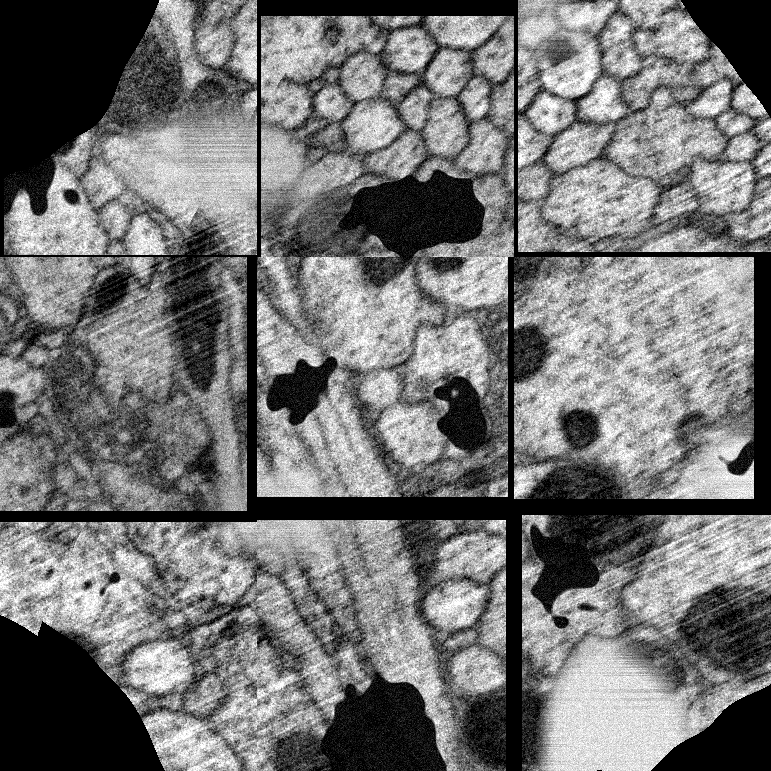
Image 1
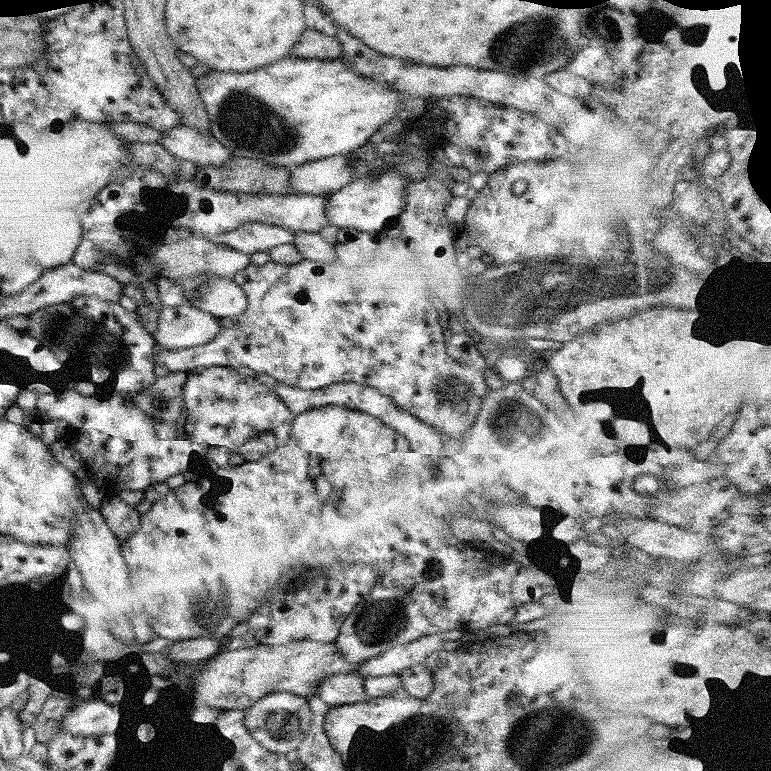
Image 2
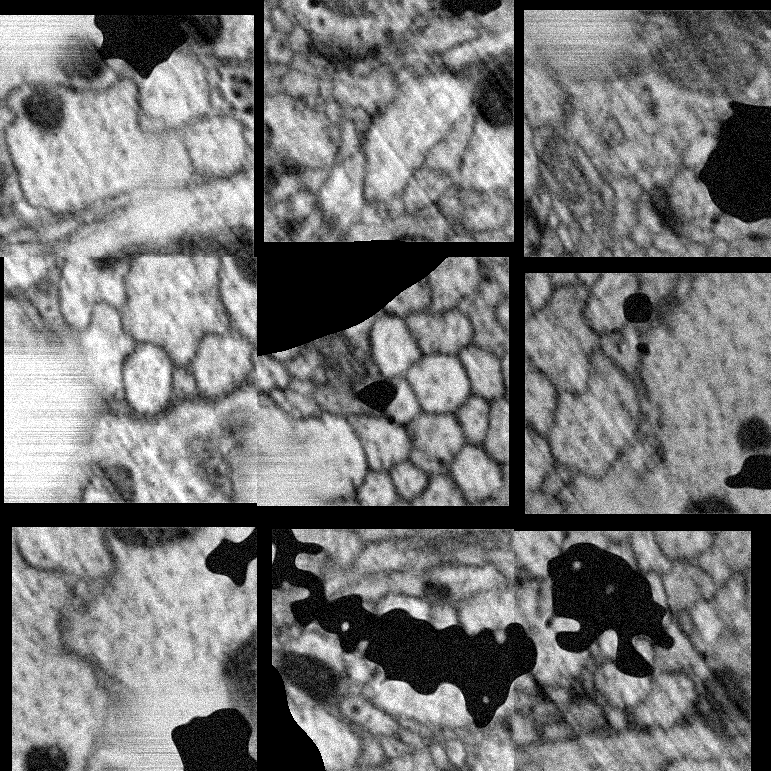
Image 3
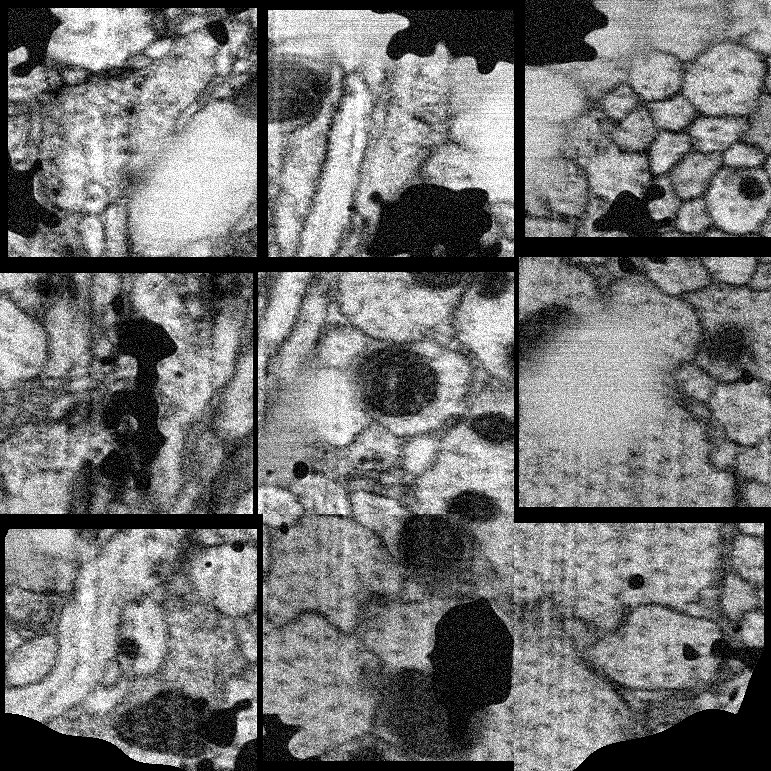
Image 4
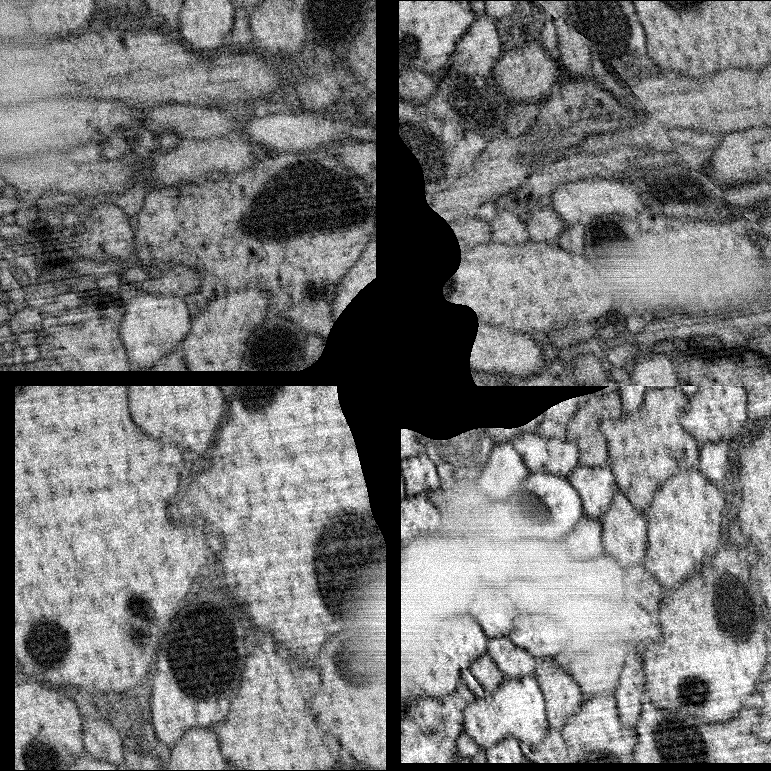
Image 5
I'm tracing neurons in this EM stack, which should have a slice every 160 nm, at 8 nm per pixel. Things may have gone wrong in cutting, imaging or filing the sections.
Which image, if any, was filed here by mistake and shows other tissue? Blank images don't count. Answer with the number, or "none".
2

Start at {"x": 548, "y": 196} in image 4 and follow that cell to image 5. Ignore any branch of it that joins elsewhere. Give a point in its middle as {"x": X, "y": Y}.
{"x": 596, "y": 669}

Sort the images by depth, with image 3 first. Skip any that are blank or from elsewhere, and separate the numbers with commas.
3, 1, 5, 4

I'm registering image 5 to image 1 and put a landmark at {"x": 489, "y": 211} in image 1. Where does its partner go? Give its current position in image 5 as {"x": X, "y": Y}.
{"x": 637, "y": 617}

